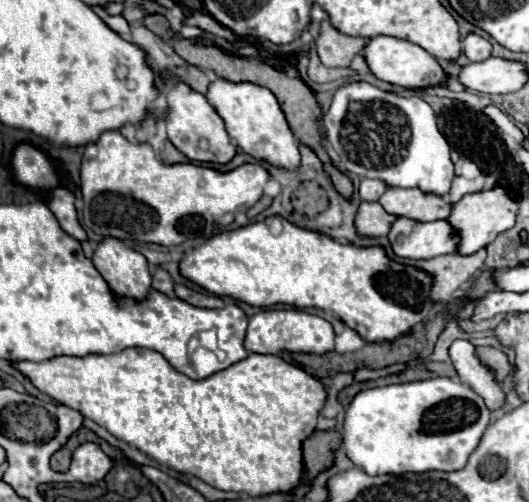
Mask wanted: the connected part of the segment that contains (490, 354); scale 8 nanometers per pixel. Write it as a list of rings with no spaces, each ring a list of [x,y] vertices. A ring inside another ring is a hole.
[[[477,346],[475,356],[479,358],[481,364],[485,364],[487,368],[491,368],[495,372],[495,380],[499,384],[511,374],[511,364],[501,350],[495,350],[491,346]]]

